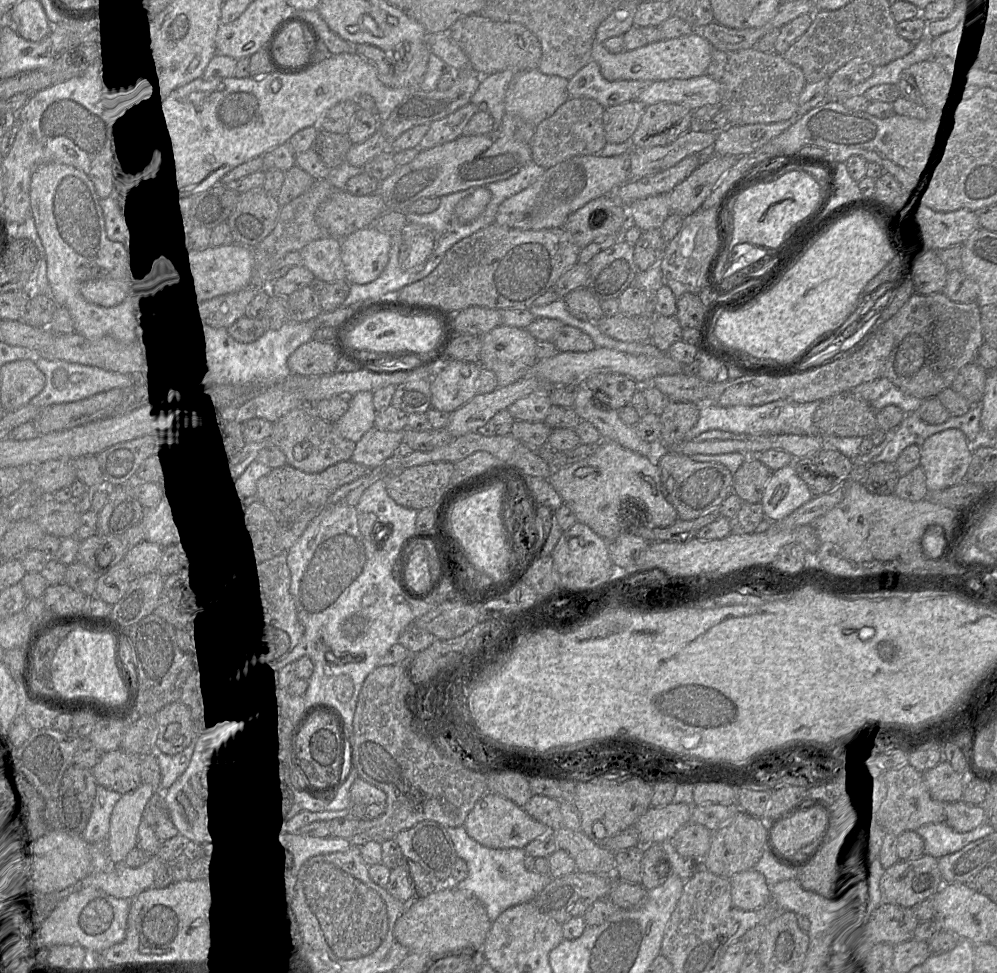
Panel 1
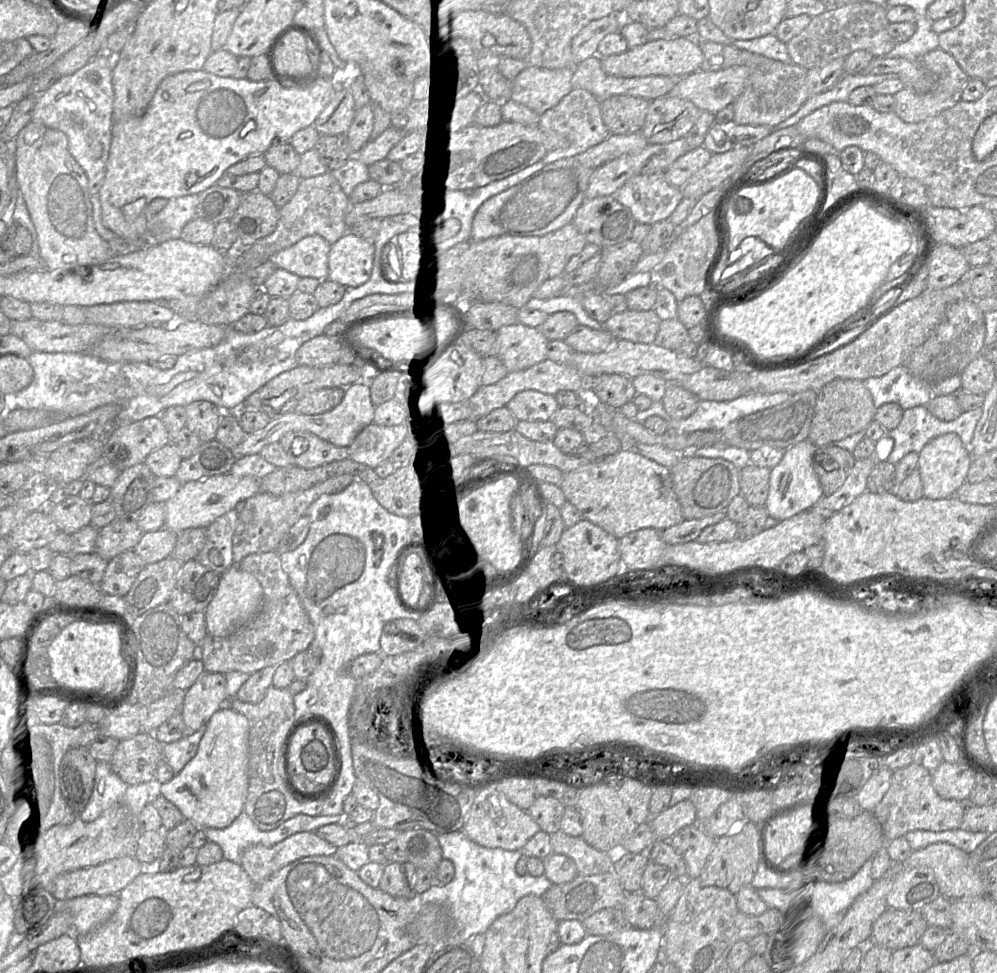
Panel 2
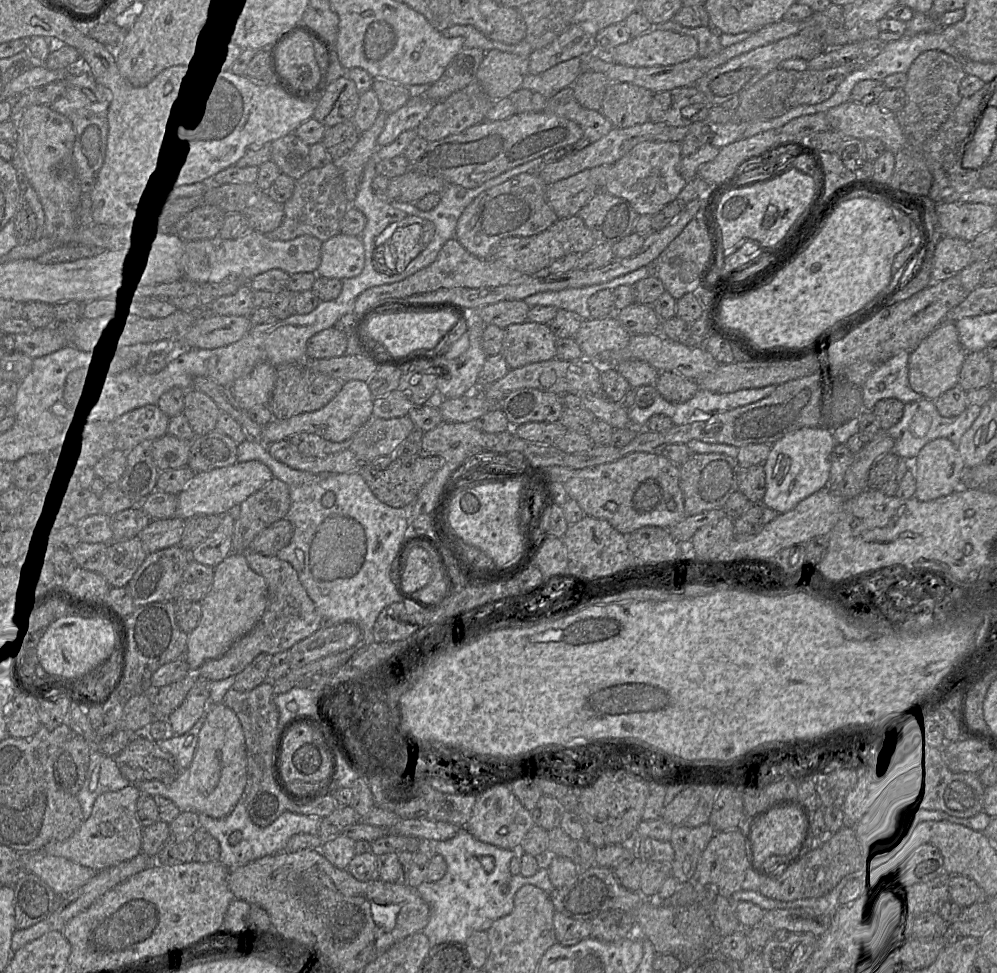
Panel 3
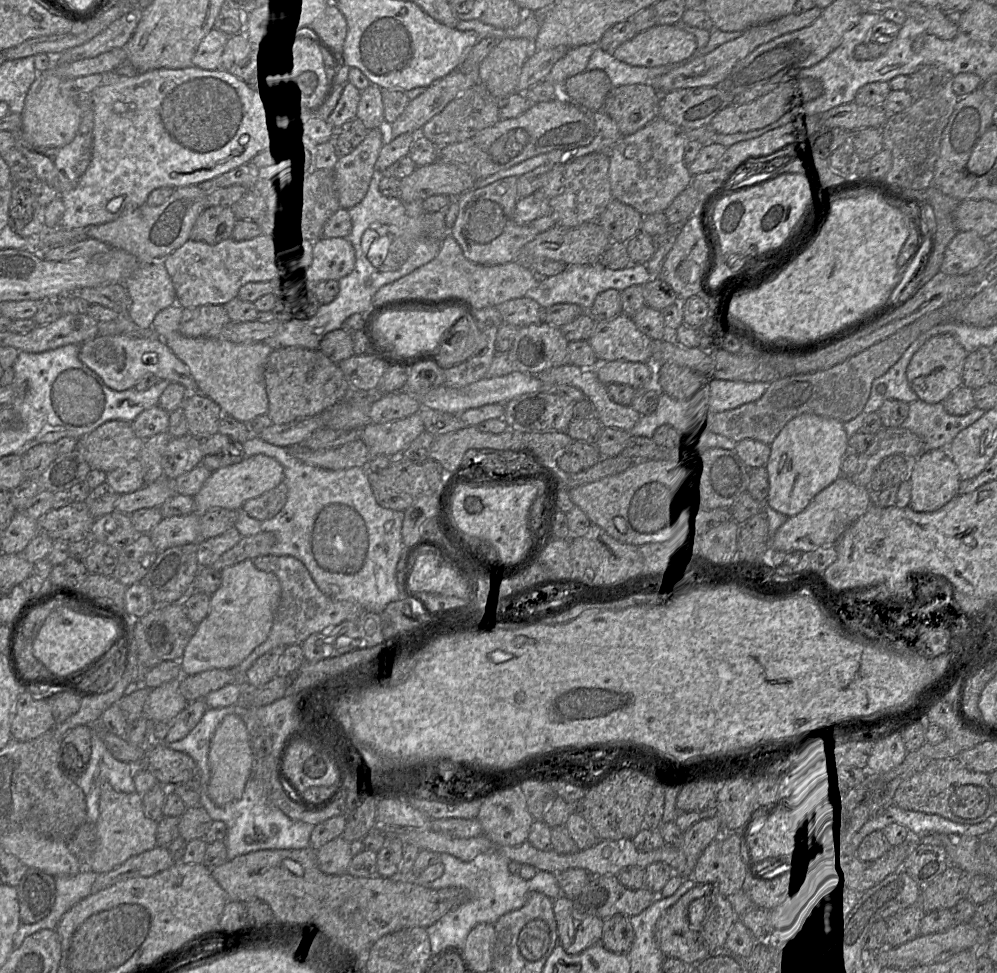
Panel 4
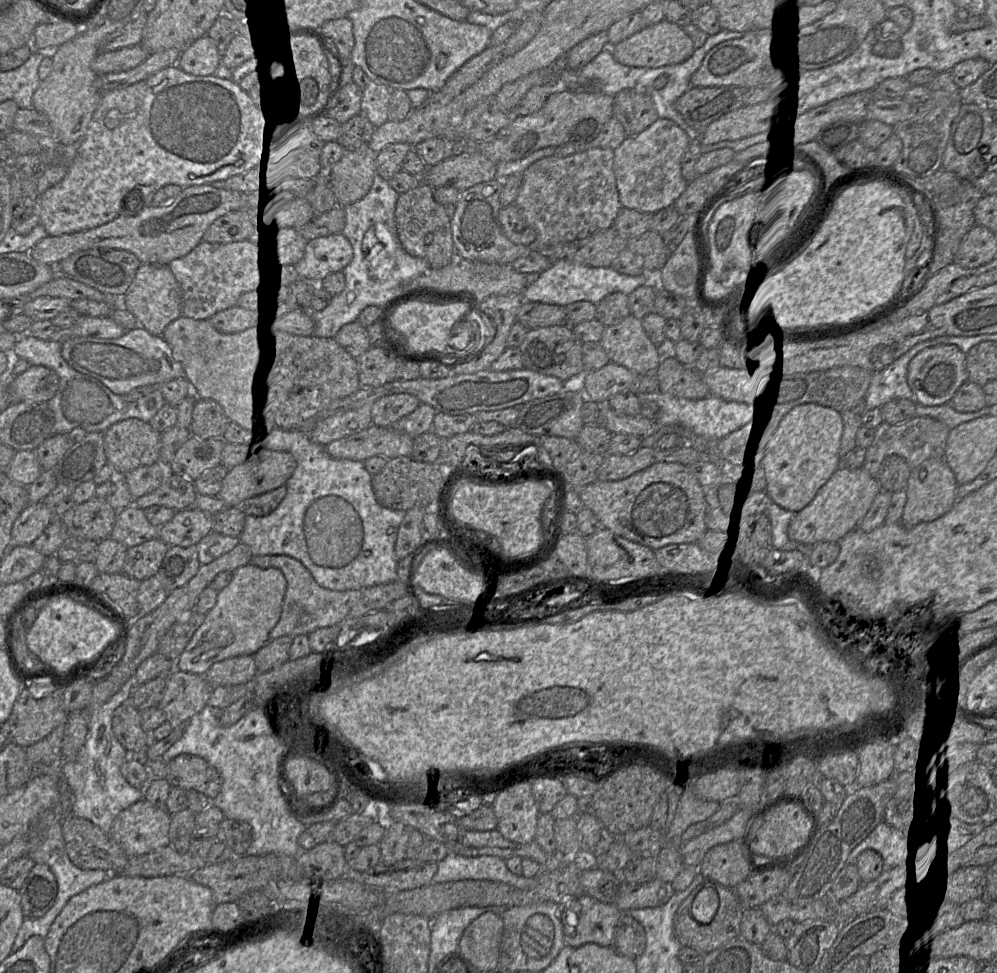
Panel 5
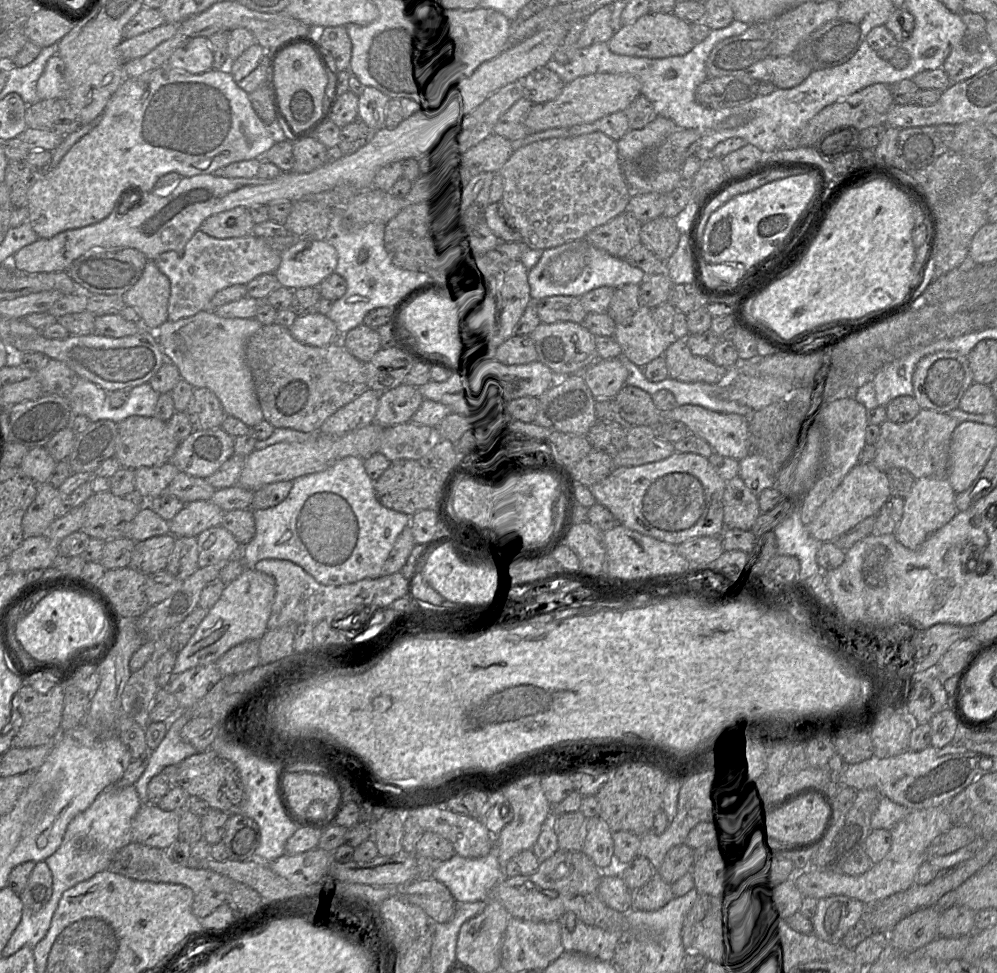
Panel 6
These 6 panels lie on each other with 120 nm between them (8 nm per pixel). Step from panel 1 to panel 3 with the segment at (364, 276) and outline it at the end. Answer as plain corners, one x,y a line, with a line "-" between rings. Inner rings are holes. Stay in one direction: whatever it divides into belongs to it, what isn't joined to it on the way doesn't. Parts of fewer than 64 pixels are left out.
339,233
321,246
318,277
348,279
359,275
364,268
364,247
360,236

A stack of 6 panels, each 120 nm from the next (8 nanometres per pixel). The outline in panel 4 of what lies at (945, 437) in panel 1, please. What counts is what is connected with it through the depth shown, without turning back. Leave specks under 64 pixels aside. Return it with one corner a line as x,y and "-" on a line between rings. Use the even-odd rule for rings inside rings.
947,448
924,451
910,461
911,499
909,507
915,512
934,512
942,508
956,495
960,484
957,466

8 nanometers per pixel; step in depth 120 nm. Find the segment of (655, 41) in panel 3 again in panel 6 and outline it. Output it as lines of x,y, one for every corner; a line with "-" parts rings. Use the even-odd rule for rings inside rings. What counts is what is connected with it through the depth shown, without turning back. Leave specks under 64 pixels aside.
648,13
630,24
621,26
607,42
609,50
614,54
651,59
685,55
695,44
691,37
690,24
673,13

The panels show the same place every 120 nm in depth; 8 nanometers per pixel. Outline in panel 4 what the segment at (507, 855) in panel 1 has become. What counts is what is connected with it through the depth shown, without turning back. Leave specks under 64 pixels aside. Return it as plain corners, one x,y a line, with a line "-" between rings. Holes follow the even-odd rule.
497,851
483,852
472,861
462,861
451,854
442,853
439,854
439,861
444,866
442,876
430,884
422,886
435,890
462,887
469,891
470,899
426,928
431,955
436,955
445,949
462,949
468,934
475,926
481,923
494,925
502,915
524,906
531,892
541,892
552,900
561,896
557,874
537,871
532,879
525,880
520,875
513,875
509,871
510,860

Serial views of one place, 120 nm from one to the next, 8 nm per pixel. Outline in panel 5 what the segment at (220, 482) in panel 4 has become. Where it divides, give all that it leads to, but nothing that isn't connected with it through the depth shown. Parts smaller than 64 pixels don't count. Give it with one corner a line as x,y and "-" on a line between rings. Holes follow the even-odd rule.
269,447
252,450
239,463
229,469
216,496
223,500
227,507
241,508
245,500
285,485
293,475
296,466
297,463
293,455
285,450

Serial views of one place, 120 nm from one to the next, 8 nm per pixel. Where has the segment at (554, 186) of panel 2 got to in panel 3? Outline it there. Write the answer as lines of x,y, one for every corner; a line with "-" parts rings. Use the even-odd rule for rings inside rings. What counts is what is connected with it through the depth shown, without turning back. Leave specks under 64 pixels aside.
526,172
485,190
462,212
455,238
474,256
489,258
493,247
505,238
529,237
545,231
558,220
546,201
547,186
537,172

